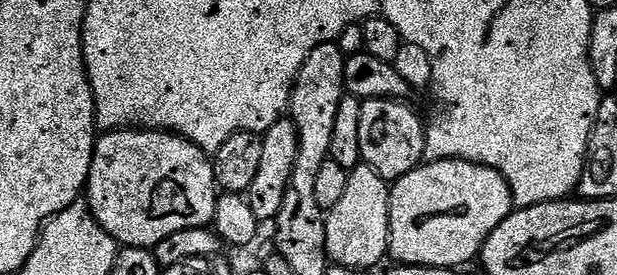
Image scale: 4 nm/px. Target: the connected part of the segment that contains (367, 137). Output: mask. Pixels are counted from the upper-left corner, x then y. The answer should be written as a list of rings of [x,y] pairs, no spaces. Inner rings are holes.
[[[364,99],[361,102],[361,160],[366,166],[373,169],[373,173],[377,173],[383,179],[394,181],[405,177],[405,173],[409,173],[414,167],[420,166],[424,162],[423,154],[425,153],[425,145],[427,144],[427,128],[424,120],[419,120],[419,115],[410,107],[410,102],[400,101],[398,99]]]

